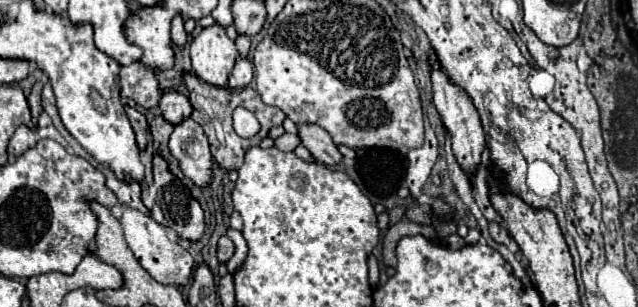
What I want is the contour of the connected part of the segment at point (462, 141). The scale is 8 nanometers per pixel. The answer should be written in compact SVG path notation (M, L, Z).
M442 69L432 71L432 89L434 89L434 105L440 113L444 127L448 129L448 133L452 137L452 151L456 155L456 161L460 163L460 167L466 175L472 175L476 171L476 167L480 165L482 151L486 149L486 133L482 129L478 111L476 111L474 103L470 101L470 97L466 97L466 93L462 93L462 89L458 89L458 85L454 85L444 75Z

